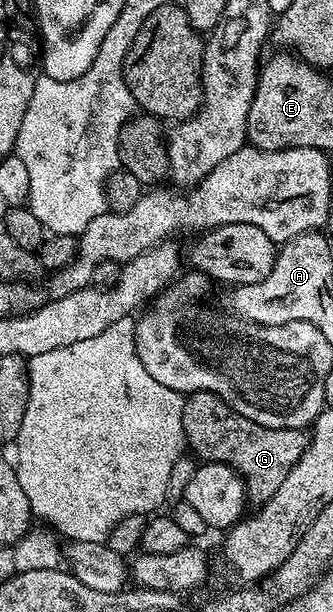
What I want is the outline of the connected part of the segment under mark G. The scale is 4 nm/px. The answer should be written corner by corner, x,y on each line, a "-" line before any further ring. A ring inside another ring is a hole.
193,392
183,399
183,431
185,432
185,446
203,462
225,464
236,470
243,485
247,487
247,496
252,503
262,504
277,492
277,487
289,476
290,469
300,460
305,452
309,438
303,430
293,428
265,428
237,412
225,400
221,400
213,392

